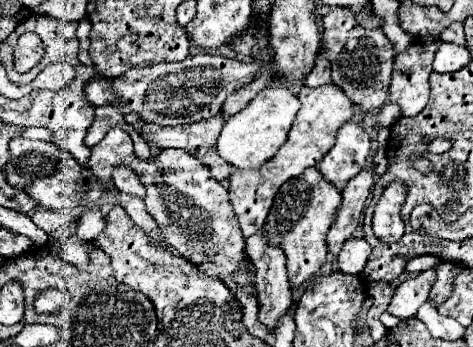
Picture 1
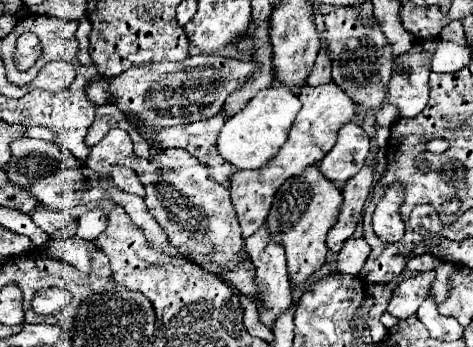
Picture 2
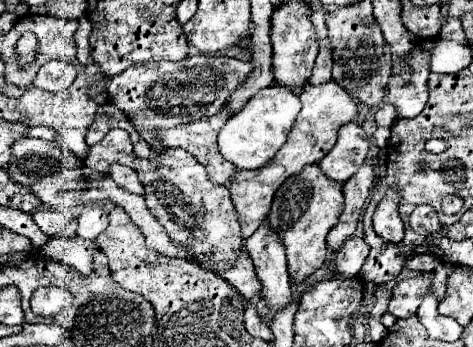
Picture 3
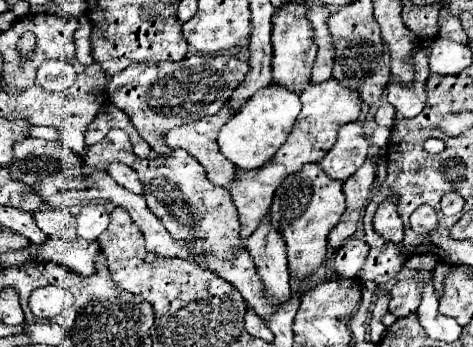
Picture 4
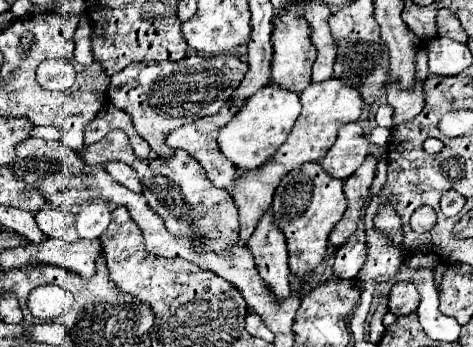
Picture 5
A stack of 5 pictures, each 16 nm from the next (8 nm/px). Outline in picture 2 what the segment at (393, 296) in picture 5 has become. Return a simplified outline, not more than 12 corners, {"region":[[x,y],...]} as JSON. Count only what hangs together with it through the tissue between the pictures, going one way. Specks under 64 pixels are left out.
{"region":[[436,272],[416,274],[394,288],[388,312],[414,316],[426,300]]}

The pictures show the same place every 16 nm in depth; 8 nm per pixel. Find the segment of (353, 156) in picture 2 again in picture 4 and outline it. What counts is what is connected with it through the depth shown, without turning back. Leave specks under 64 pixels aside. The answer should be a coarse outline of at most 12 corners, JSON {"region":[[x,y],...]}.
{"region":[[344,124],[322,170],[346,182],[368,156],[360,124]]}

